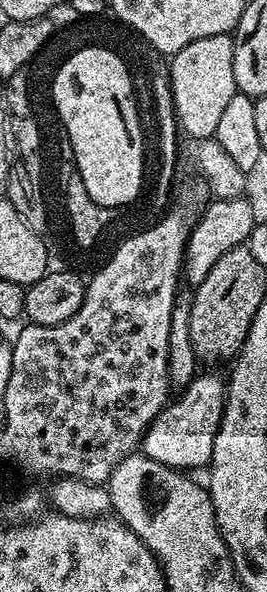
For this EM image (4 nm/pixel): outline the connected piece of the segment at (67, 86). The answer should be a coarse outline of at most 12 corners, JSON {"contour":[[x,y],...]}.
{"contour":[[84,46],[50,84],[75,164],[102,208],[143,188],[132,73]]}

